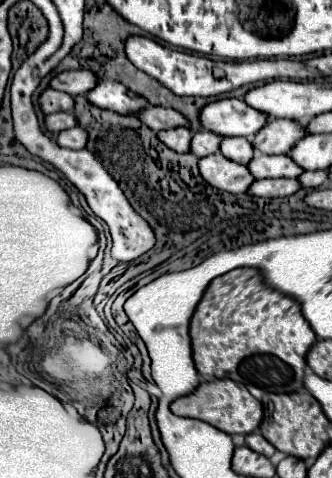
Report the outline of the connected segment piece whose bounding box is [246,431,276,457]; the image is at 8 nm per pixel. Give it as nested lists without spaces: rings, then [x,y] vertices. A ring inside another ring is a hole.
[[[254,431],[254,433],[248,433],[246,435],[246,447],[250,447],[252,451],[260,453],[260,455],[266,455],[266,457],[272,457],[274,455],[274,447],[262,437],[260,431]]]

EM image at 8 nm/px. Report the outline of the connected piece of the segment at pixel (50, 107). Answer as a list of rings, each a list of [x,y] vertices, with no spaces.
[[[46,89],[38,97],[38,105],[40,105],[40,111],[44,115],[48,115],[48,113],[56,113],[56,111],[72,111],[74,109],[74,99],[68,93]]]

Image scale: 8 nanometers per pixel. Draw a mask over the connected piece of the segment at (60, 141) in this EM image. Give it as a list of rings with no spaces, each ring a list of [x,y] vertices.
[[[80,127],[64,129],[56,137],[56,145],[68,147],[68,149],[82,149],[86,145],[86,131],[80,129]]]

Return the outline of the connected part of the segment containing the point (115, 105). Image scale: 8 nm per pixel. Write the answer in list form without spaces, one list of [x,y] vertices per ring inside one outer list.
[[[98,79],[96,87],[86,93],[86,99],[96,107],[110,109],[110,111],[116,111],[122,115],[132,115],[134,111],[140,111],[148,105],[146,99],[132,93],[122,83],[104,81],[104,79]]]

